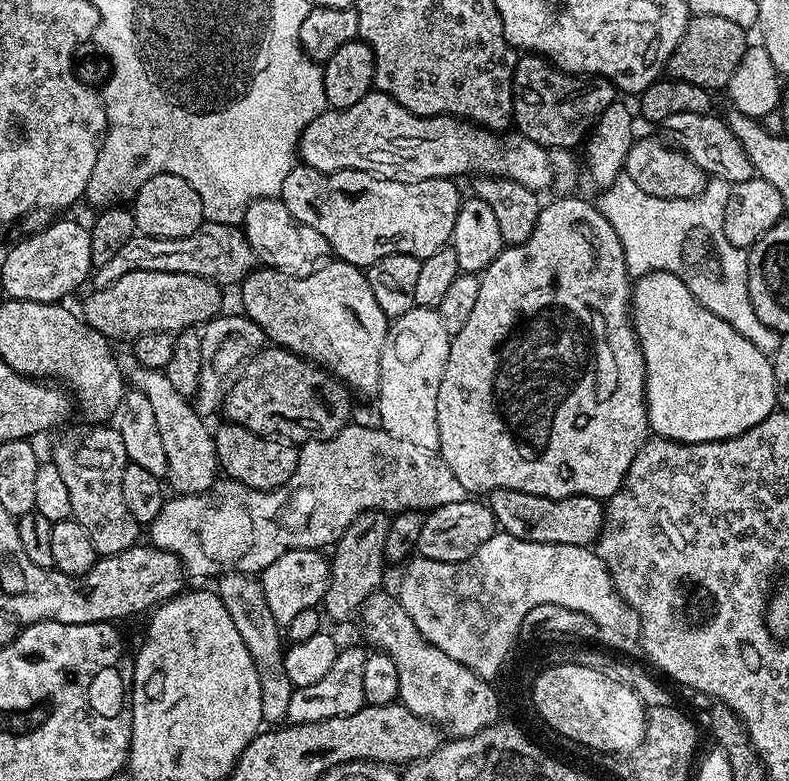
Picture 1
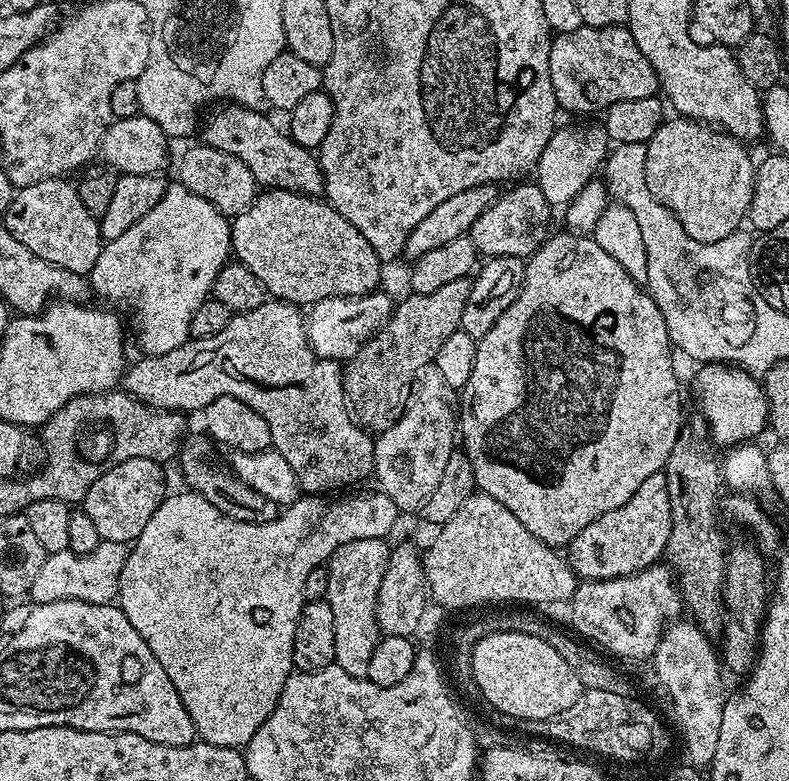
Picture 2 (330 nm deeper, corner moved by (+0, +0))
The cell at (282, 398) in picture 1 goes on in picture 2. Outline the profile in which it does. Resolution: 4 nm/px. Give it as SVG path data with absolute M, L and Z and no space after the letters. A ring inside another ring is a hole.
M463 276L429 296L408 294L401 304L399 301L395 305L391 318L366 341L362 350L343 365L344 398L361 428L379 434L402 418L418 373L435 361L442 342L450 334L461 331L462 314L471 289L471 279Z

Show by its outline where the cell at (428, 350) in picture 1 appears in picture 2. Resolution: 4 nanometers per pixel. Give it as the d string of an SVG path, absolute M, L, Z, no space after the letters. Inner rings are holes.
M435 363L428 364L418 376L418 383L409 395L408 405L404 408L402 418L394 422L386 431L379 433L374 440L374 480L377 480L379 491L386 493L390 502L398 506L401 513L416 514L423 509L425 502L434 494L434 486L446 467L454 445L458 440L458 392L457 389L446 386L442 374L438 374Z

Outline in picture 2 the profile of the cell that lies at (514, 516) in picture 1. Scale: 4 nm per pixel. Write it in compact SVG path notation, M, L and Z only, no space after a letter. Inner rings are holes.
M663 472L650 474L650 478L646 478L646 482L642 482L642 486L634 490L634 495L627 502L622 502L622 506L618 506L618 510L610 510L610 514L594 518L586 530L578 530L575 538L566 545L566 559L581 581L622 578L657 563L664 556L670 542L671 529L670 490L666 486L666 478Z

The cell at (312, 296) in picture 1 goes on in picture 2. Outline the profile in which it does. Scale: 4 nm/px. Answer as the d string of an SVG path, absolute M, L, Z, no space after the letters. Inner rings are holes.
M269 188L261 191L247 210L238 213L231 221L230 227L232 230L232 252L235 259L239 263L245 264L250 270L250 274L254 274L260 279L264 291L269 297L287 300L289 304L297 306L311 306L317 304L322 298L361 296L367 292L377 291L381 287L380 268L382 268L382 261L378 258L378 254L374 254L374 249L370 247L370 242L366 242L366 238L362 238L362 234L358 234L358 229L350 226L350 222L346 222L346 218L342 218L342 214L338 214L338 210L334 210L332 205L323 199L315 196L305 196L302 192L291 192L285 188Z

